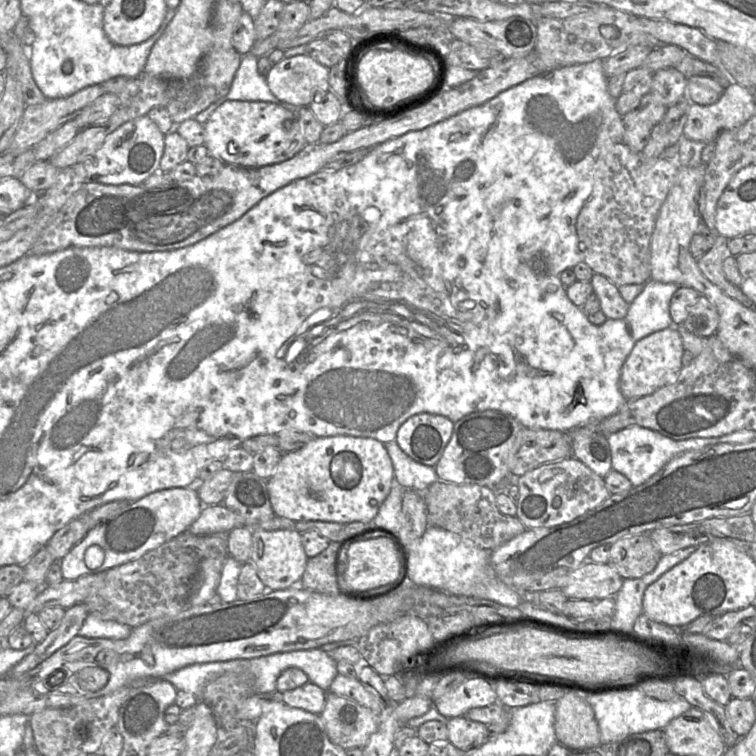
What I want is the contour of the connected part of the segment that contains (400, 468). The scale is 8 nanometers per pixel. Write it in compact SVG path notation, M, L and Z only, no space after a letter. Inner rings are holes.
M395 441L384 444L394 468L394 482L404 489L423 493L431 484L439 481L434 467L418 463L410 458Z

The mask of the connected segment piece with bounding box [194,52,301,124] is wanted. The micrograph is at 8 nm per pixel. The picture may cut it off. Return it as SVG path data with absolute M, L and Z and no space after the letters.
M251 52L242 55L240 66L233 78L229 92L198 113L194 119L200 124L205 124L213 111L229 100L271 102L284 107L298 117L301 107L281 101L271 93L266 78L260 75L257 70L257 59L258 57Z

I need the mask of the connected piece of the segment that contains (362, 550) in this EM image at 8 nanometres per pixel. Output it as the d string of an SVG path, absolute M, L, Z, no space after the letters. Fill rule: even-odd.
M372 538L348 545L344 591L352 596L390 585L399 573L399 558L391 540Z

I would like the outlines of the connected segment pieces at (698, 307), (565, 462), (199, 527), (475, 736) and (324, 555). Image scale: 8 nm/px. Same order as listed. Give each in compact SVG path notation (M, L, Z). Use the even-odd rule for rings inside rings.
M703 295L689 309L684 321L675 325L683 328L697 337L709 337L716 333L719 324L719 314L716 307Z
M571 456L556 462L543 464L517 478L519 498L516 501L516 517L526 529L551 528L568 523L600 505L610 495L604 478L592 471L580 460Z
M223 504L204 506L200 516L188 528L194 535L227 535L228 532L239 526L246 526L241 516L229 510Z
M464 716L449 718L448 740L463 752L480 747L487 739L487 726Z
M330 542L329 546L315 557L308 558L300 587L329 596L340 594L335 556L339 549L338 542Z

